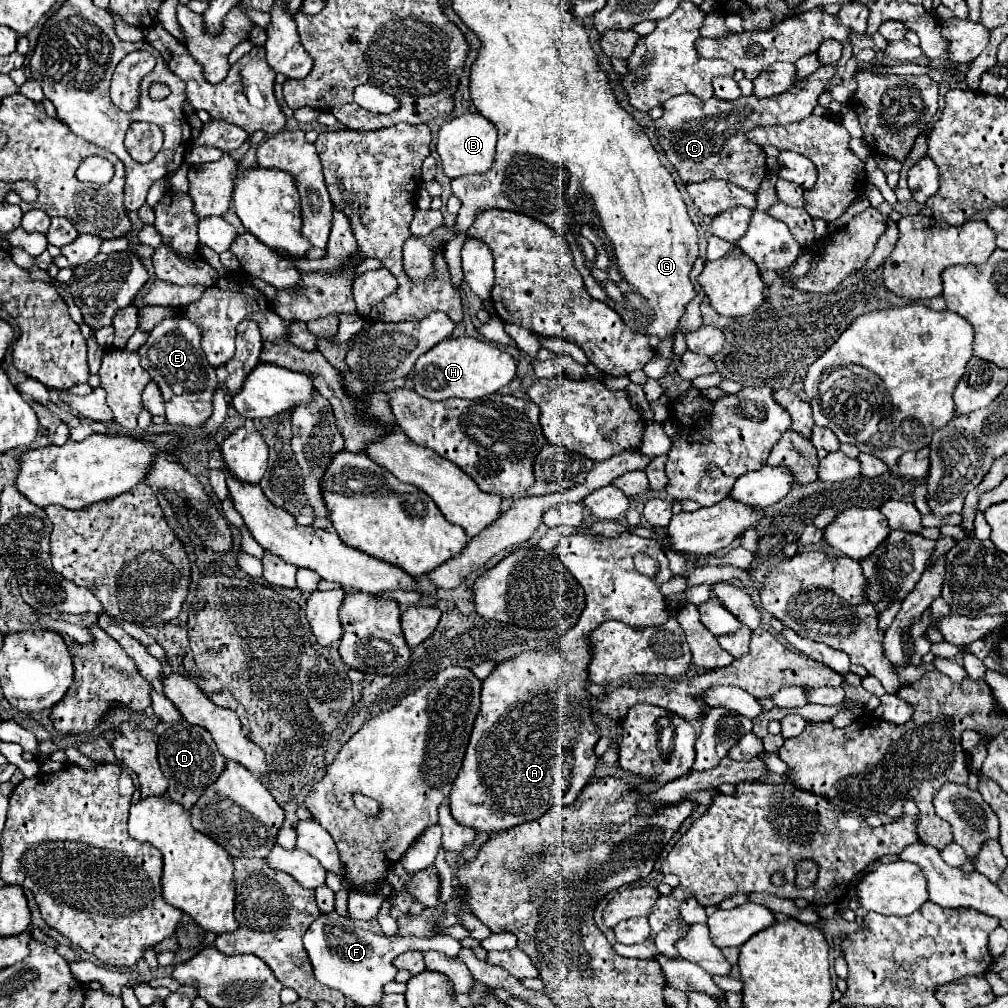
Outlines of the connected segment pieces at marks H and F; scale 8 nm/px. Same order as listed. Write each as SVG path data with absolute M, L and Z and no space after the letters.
M450 337L432 347L422 357L418 357L412 373L412 387L416 393L432 401L444 401L450 397L478 399L496 393L514 377L516 377L516 361L506 351L500 351L498 345L478 341L474 337L458 337L458 339Z
M332 911L320 915L308 927L304 935L304 947L312 961L314 975L322 985L342 991L344 997L356 1005L378 1005L384 997L384 985L396 977L396 971L384 971L390 967L396 955L408 950L433 950L442 951L446 955L458 955L462 945L450 935L437 935L430 939L388 939L366 929L352 929L352 921L348 917Z

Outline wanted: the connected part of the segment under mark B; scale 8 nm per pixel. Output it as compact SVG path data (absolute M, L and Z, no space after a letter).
M464 113L460 117L448 119L438 129L436 151L442 159L444 175L450 179L490 169L494 159L494 147L496 147L496 127L480 113Z

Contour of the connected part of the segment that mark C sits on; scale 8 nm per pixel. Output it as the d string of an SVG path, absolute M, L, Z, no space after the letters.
M822 65L816 73L802 79L790 91L768 99L740 97L728 103L716 97L704 101L690 93L672 97L662 105L664 115L654 123L660 145L684 183L724 179L742 189L758 189L766 177L766 155L760 145L746 141L746 132L760 125L786 125L808 117L818 105L820 93L824 93L836 71L838 65Z

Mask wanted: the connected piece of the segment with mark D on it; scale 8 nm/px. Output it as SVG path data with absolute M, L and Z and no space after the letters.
M178 721L158 737L158 761L164 777L168 779L168 797L182 803L186 809L196 805L200 795L216 783L226 765L226 758L218 751L210 733L200 734L200 728L186 721Z

